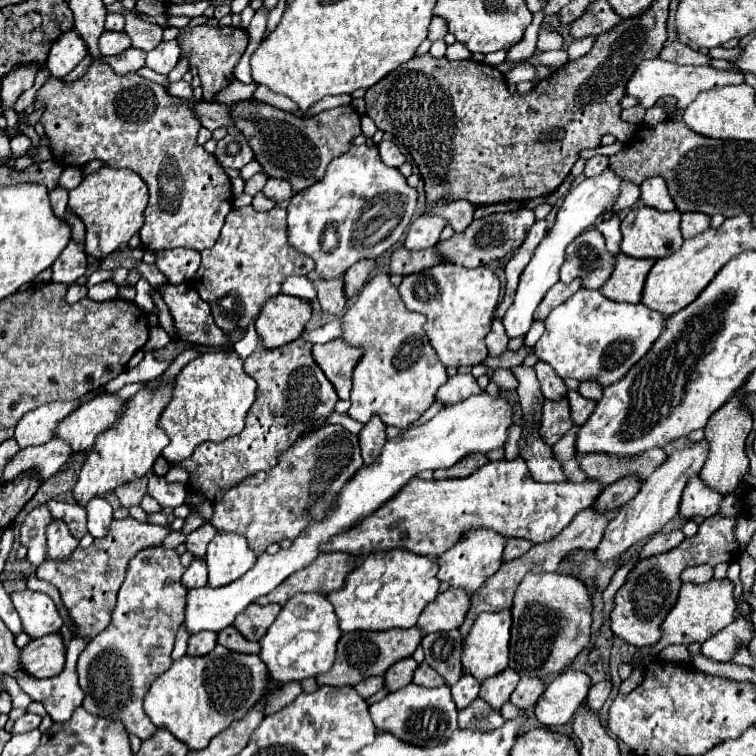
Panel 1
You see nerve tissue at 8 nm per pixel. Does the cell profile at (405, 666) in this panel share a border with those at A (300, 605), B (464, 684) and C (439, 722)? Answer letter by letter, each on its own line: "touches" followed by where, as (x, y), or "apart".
A: apart
B: apart
C: touches (400, 688)

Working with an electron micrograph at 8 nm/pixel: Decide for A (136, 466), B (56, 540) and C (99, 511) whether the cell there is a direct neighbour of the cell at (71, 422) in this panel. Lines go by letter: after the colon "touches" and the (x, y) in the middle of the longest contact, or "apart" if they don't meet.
A: touches (110, 427)
B: apart
C: apart

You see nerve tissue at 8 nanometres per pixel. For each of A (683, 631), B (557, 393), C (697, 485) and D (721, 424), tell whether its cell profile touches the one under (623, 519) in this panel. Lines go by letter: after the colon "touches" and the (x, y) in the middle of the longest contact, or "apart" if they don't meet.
A: apart
B: apart
C: touches (684, 489)
D: touches (706, 455)

